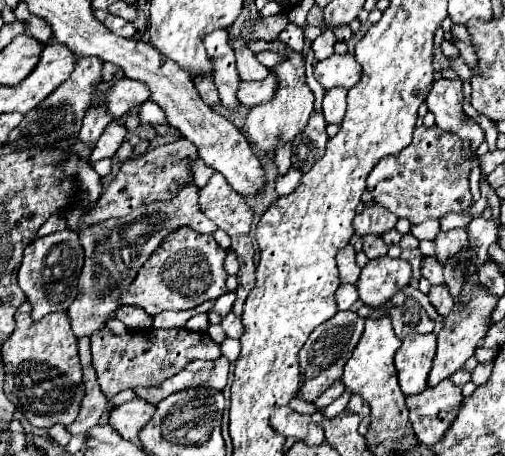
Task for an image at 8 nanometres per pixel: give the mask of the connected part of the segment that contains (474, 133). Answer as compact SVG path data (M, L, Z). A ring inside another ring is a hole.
M434 79L426 97L428 111L434 113L436 125L444 131L456 131L462 139L468 139L472 149L484 141L484 131L472 119L464 119L462 111L462 81L460 79Z

